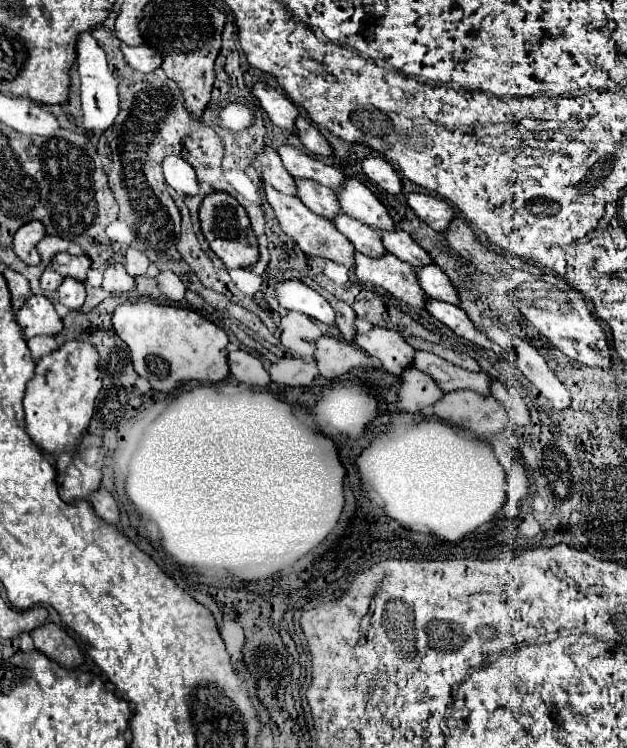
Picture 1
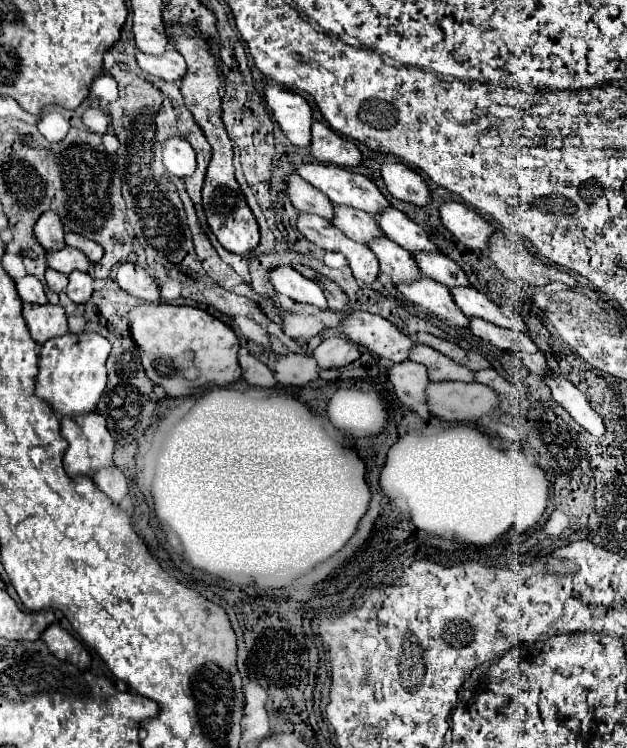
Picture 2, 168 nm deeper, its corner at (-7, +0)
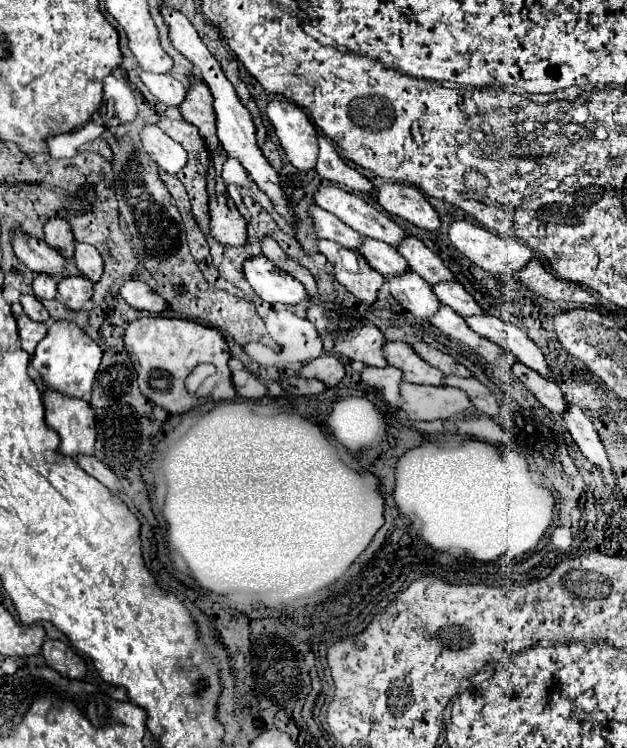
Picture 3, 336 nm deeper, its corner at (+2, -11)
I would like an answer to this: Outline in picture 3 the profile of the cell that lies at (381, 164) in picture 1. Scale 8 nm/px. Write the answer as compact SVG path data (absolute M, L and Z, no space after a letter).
M387 182L379 186L377 202L383 206L383 210L409 220L411 224L425 228L425 230L437 230L439 216L435 208L425 200L419 188L411 184L399 184L399 182Z

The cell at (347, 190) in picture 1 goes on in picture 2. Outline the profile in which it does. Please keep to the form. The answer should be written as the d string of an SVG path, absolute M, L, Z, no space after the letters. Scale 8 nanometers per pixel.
M392 207L390 211L380 213L374 219L378 221L386 237L398 243L402 249L410 253L440 253L440 249L430 241L428 233L420 225L410 221L402 211Z

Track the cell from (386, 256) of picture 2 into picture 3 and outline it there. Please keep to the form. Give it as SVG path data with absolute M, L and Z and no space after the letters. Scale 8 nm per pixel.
M401 272L401 276L389 276L387 278L391 296L411 314L419 318L427 318L437 312L439 300L431 290L431 284L425 284L421 276L409 272Z

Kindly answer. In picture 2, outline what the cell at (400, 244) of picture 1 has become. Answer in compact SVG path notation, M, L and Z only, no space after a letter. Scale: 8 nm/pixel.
M430 253L430 255L414 255L422 273L446 287L470 287L466 273L446 255Z

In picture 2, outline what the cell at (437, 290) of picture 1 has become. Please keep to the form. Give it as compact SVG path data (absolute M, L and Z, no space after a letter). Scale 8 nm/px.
M474 287L452 289L452 297L454 297L456 305L468 317L480 317L480 319L490 321L490 323L494 323L498 327L506 327L506 329L512 329L512 331L528 333L528 325L524 323L522 317L506 317L496 303L492 303L486 295L482 295Z

